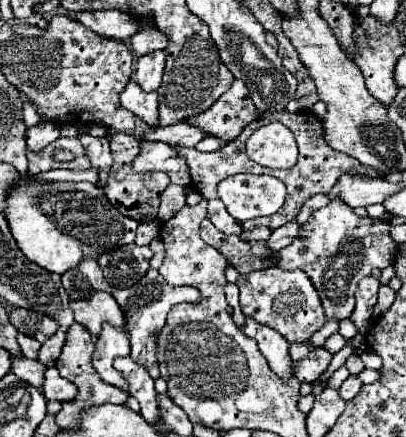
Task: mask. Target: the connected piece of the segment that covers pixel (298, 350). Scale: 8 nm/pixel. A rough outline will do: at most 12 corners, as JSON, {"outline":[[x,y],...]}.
{"outline":[[311,341],[291,343],[289,355],[293,365],[297,365],[309,351],[313,351]]}

